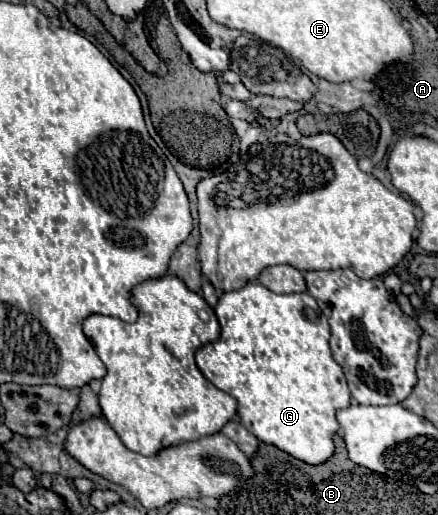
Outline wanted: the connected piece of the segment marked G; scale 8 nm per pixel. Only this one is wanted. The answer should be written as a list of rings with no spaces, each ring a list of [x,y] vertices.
[[[248,283],[246,287],[242,287],[240,291],[230,291],[230,293],[224,293],[218,301],[218,305],[214,307],[214,313],[218,317],[218,323],[220,323],[220,339],[214,341],[214,343],[208,343],[204,349],[200,349],[196,353],[196,363],[198,363],[198,369],[202,371],[202,375],[212,383],[216,385],[218,389],[230,393],[236,401],[238,401],[238,417],[240,417],[240,423],[252,431],[252,435],[256,435],[262,443],[270,443],[274,447],[280,447],[282,451],[288,451],[288,455],[304,461],[304,463],[310,463],[310,465],[320,465],[320,463],[326,463],[332,455],[334,455],[334,433],[340,429],[340,423],[336,419],[336,411],[338,409],[344,409],[350,405],[350,389],[348,389],[348,383],[346,383],[346,377],[344,377],[344,371],[342,367],[334,361],[332,357],[332,351],[330,351],[330,345],[328,345],[328,339],[330,339],[330,329],[328,329],[328,323],[326,323],[326,315],[320,311],[318,303],[308,295],[308,293],[290,293],[290,295],[276,295],[272,293],[268,287],[260,285],[260,283]]]

